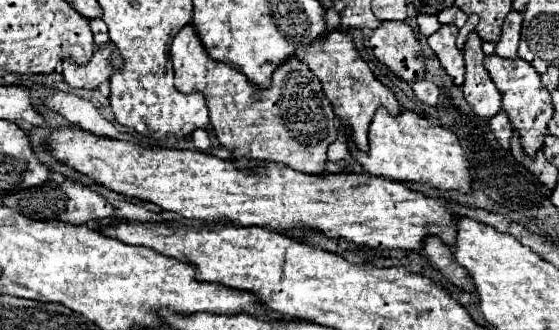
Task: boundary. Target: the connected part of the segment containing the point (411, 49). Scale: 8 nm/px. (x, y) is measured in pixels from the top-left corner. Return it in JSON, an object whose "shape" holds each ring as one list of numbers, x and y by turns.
{"shape":[[382,21,370,35,370,47,378,61,404,81,424,79,424,55,416,33,406,21]]}

